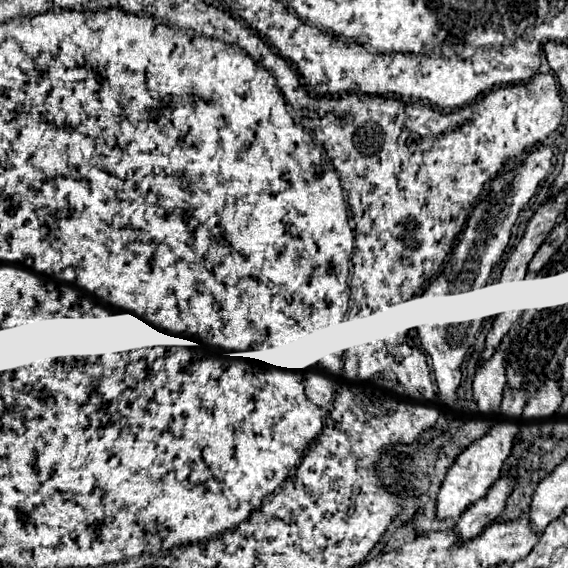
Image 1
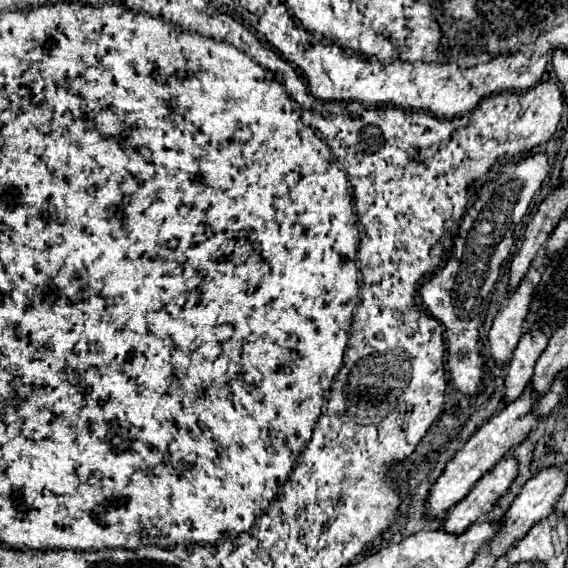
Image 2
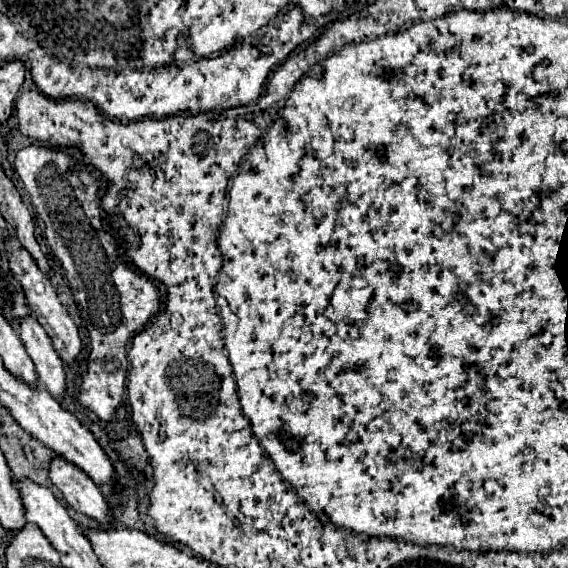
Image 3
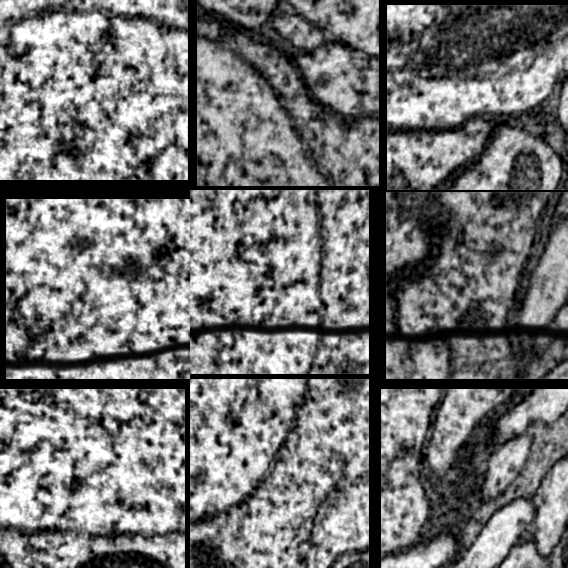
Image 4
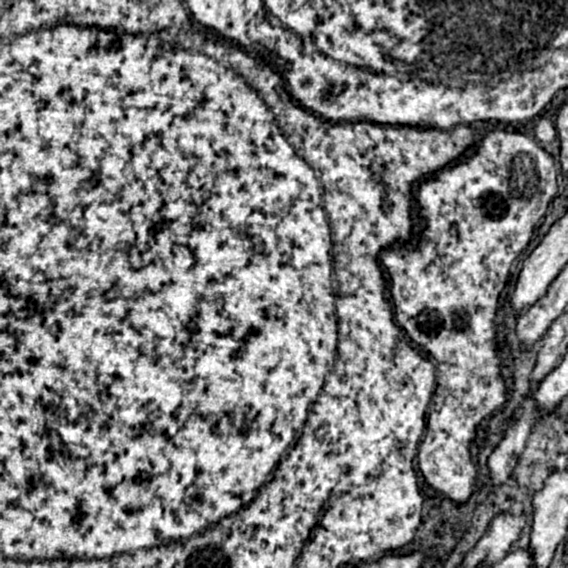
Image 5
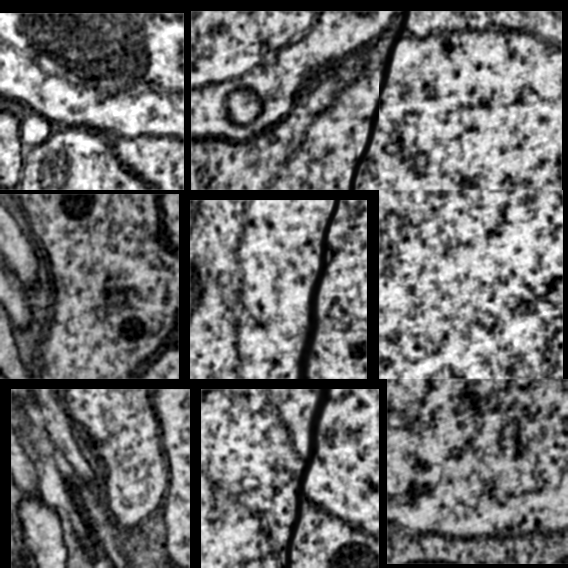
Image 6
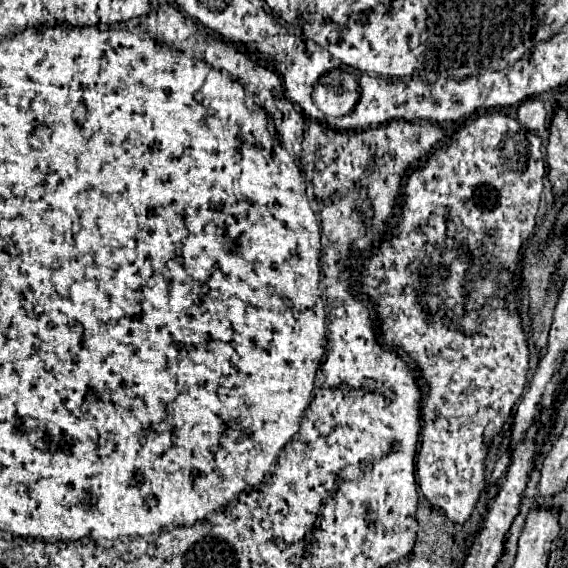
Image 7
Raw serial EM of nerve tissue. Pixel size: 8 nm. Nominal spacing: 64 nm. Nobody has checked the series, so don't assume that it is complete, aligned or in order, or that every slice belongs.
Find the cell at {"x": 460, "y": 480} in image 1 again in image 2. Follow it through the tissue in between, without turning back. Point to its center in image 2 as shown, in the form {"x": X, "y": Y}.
{"x": 490, "y": 445}

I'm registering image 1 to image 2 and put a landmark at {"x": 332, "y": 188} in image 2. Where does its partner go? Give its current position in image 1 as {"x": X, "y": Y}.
{"x": 322, "y": 197}

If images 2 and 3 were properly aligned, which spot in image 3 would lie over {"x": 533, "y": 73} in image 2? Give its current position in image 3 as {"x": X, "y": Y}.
{"x": 43, "y": 77}

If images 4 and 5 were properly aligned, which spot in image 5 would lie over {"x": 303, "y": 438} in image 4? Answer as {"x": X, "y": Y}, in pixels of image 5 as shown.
{"x": 312, "y": 444}

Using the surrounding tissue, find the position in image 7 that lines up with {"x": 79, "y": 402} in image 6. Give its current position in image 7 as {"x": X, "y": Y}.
{"x": 504, "y": 391}

